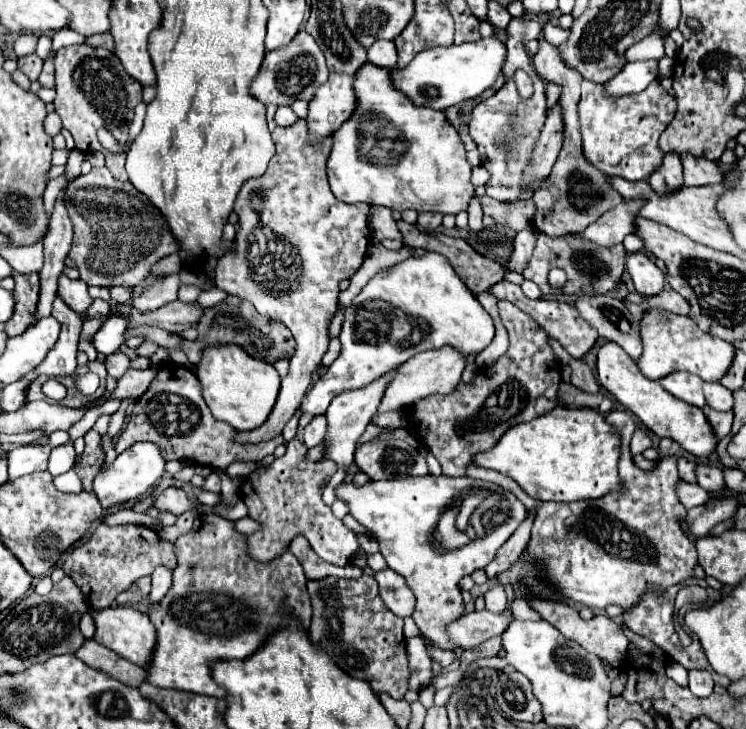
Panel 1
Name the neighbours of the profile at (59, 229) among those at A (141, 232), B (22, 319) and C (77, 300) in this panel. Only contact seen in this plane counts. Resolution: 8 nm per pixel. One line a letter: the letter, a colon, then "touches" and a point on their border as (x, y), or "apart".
A: touches (69, 219)
B: touches (38, 296)
C: touches (58, 283)

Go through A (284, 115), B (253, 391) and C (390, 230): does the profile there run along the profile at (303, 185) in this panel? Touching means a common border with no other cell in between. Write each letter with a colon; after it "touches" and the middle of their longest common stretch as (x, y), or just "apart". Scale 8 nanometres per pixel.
A: touches (288, 125)
B: touches (269, 414)
C: touches (368, 217)

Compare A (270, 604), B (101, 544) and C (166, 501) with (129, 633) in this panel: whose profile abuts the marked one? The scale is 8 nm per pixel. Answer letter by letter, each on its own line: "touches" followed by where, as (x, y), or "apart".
A: touches (156, 639)
B: touches (98, 610)
C: apart

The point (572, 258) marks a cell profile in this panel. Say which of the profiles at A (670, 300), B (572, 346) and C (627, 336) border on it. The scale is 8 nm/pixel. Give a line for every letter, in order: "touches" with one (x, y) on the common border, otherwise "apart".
A: apart
B: touches (551, 297)
C: touches (591, 294)

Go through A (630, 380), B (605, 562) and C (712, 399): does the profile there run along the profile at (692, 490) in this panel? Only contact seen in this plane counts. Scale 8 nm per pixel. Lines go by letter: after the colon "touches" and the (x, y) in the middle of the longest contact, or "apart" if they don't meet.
A: apart
B: touches (678, 497)
C: apart

